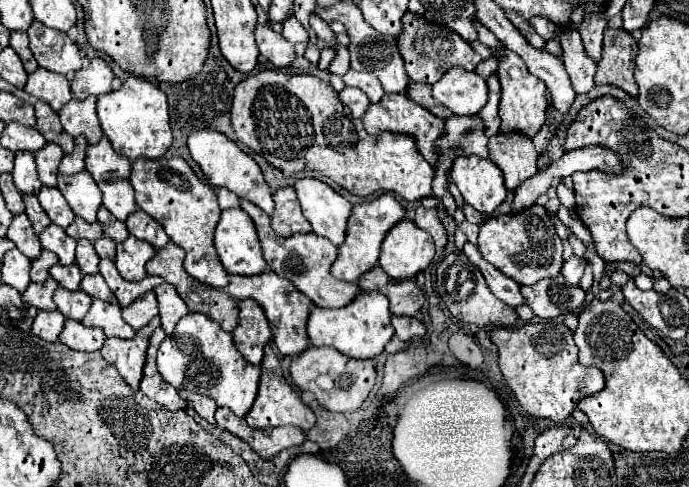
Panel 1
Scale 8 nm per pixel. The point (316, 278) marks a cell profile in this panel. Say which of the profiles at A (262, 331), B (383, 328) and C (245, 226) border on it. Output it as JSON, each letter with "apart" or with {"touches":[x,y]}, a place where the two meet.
{"A":"apart","B":{"touches":[337,307]},"C":{"touches":[256,232]}}

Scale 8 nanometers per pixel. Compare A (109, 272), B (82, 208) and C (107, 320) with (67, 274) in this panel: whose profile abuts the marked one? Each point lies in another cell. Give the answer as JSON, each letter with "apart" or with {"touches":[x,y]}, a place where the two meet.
{"A":"apart","B":"apart","C":"apart"}

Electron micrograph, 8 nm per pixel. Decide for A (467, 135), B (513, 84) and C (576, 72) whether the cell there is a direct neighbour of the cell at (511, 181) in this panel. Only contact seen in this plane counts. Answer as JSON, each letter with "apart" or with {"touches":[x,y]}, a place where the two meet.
{"A":{"touches":[487,147]},"B":{"touches":[518,133]},"C":"apart"}

